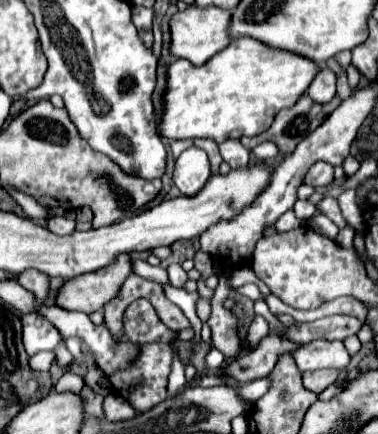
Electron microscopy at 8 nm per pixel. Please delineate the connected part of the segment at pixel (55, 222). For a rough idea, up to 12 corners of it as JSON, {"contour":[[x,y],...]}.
{"contour":[[64,216],[50,218],[54,234],[68,236],[76,230],[76,220]]}

